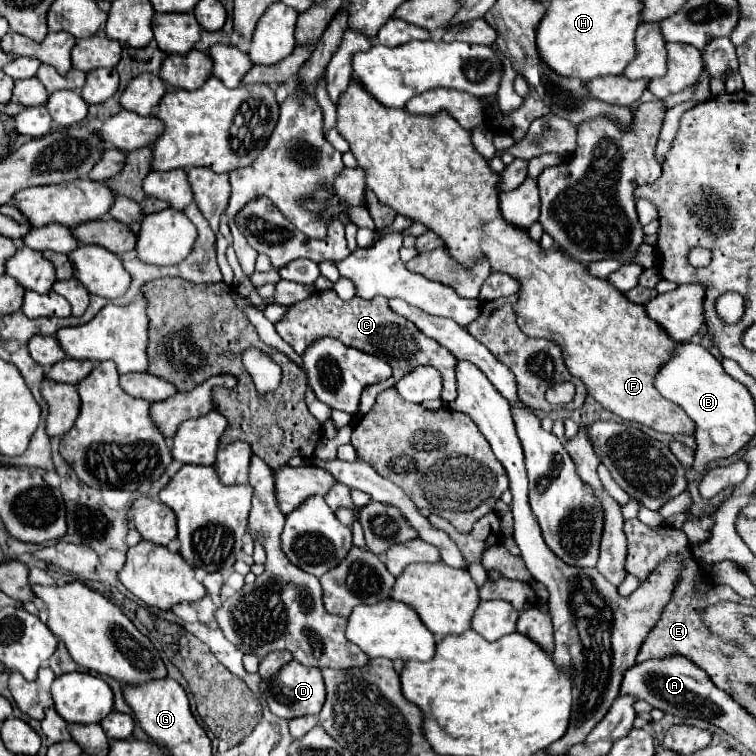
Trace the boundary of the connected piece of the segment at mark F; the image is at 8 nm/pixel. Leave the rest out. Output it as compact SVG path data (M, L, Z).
M351 79L349 89L345 89L345 93L341 93L341 101L337 101L337 131L349 141L351 153L355 155L359 167L367 173L367 187L379 197L381 203L401 215L411 217L413 221L425 223L445 241L445 247L457 261L461 261L461 265L473 265L477 255L483 251L491 263L491 271L503 271L521 281L519 303L515 305L521 331L529 337L545 337L559 343L567 369L585 383L595 401L621 419L637 421L659 433L695 435L695 423L689 415L679 405L663 399L655 389L655 375L665 361L673 357L671 353L677 349L677 341L645 317L643 305L625 301L623 293L609 281L591 277L585 265L571 261L561 249L541 253L539 243L533 243L527 231L509 225L499 211L499 191L495 189L499 179L497 173L493 173L489 163L477 153L469 131L461 129L449 113L437 113L437 117L417 117L413 113L405 113L405 109L385 109L385 105L377 105L377 101L373 101L361 85L353 85Z

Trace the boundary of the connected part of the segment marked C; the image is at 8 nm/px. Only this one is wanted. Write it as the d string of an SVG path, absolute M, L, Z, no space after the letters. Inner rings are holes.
M315 291L309 301L299 301L297 305L291 305L289 313L285 315L283 321L275 325L277 333L301 355L305 353L305 347L309 347L309 341L317 341L317 337L333 337L341 341L343 345L355 347L359 351L365 351L369 355L377 355L383 361L387 361L393 369L393 375L383 381L381 385L369 385L363 389L361 395L361 405L359 413L365 415L373 407L377 395L383 389L395 387L401 377L405 377L411 369L417 365L433 365L441 371L443 375L443 401L451 403L457 397L457 387L455 387L455 357L433 341L431 337L425 337L411 321L403 319L397 313L391 313L387 299L373 299L373 301L363 301L359 297L353 297L351 301L343 301L337 297L333 291Z

